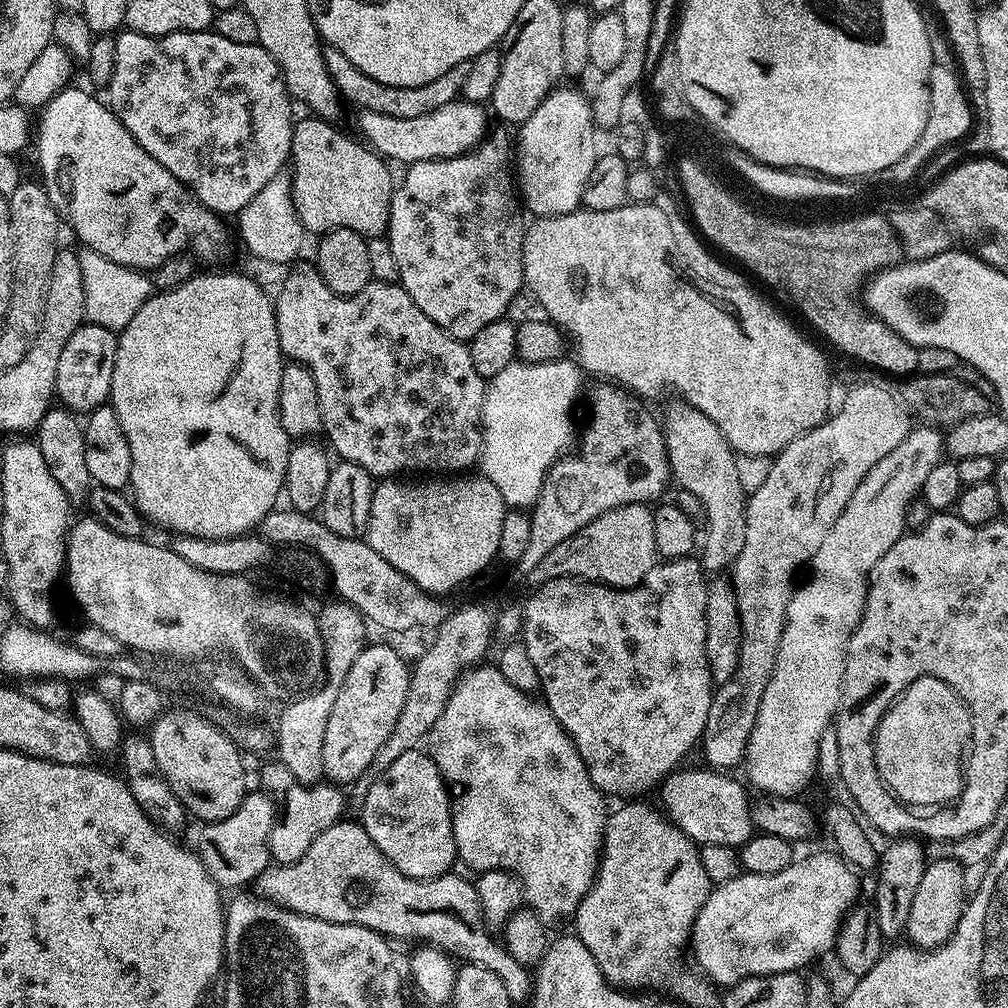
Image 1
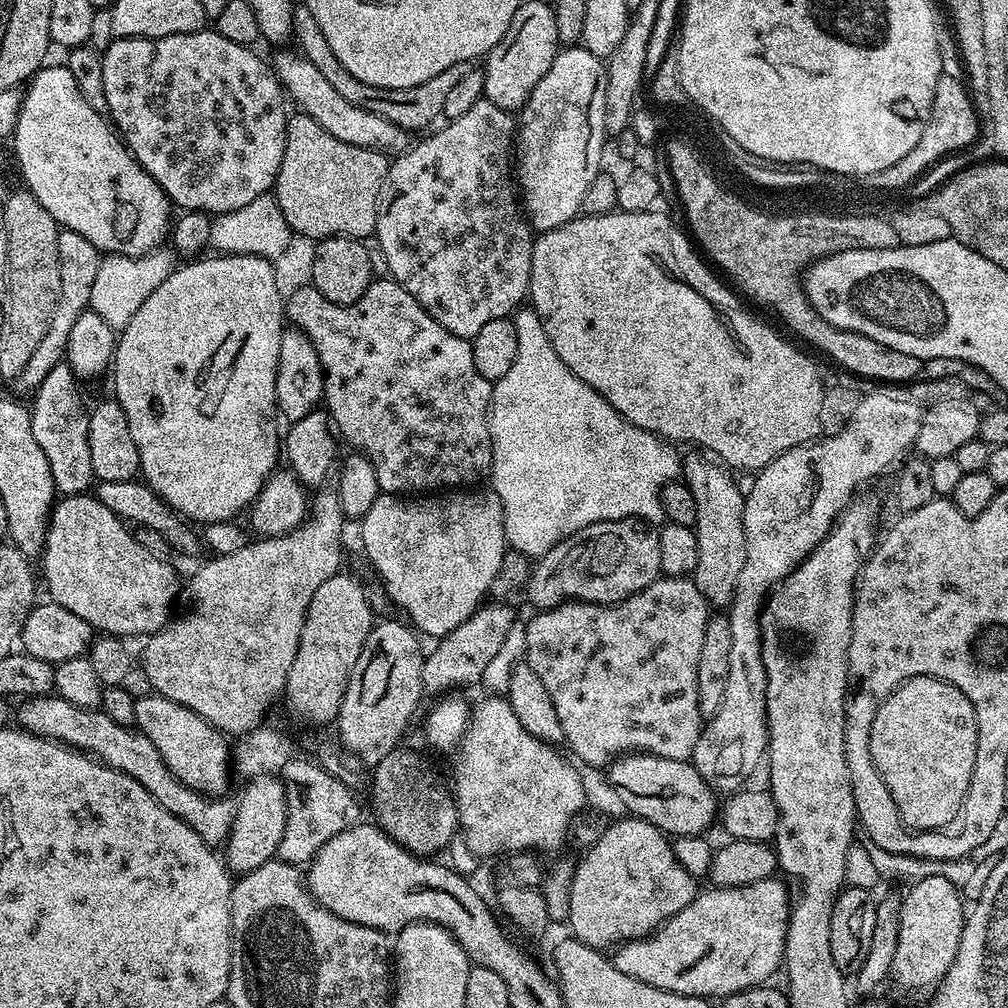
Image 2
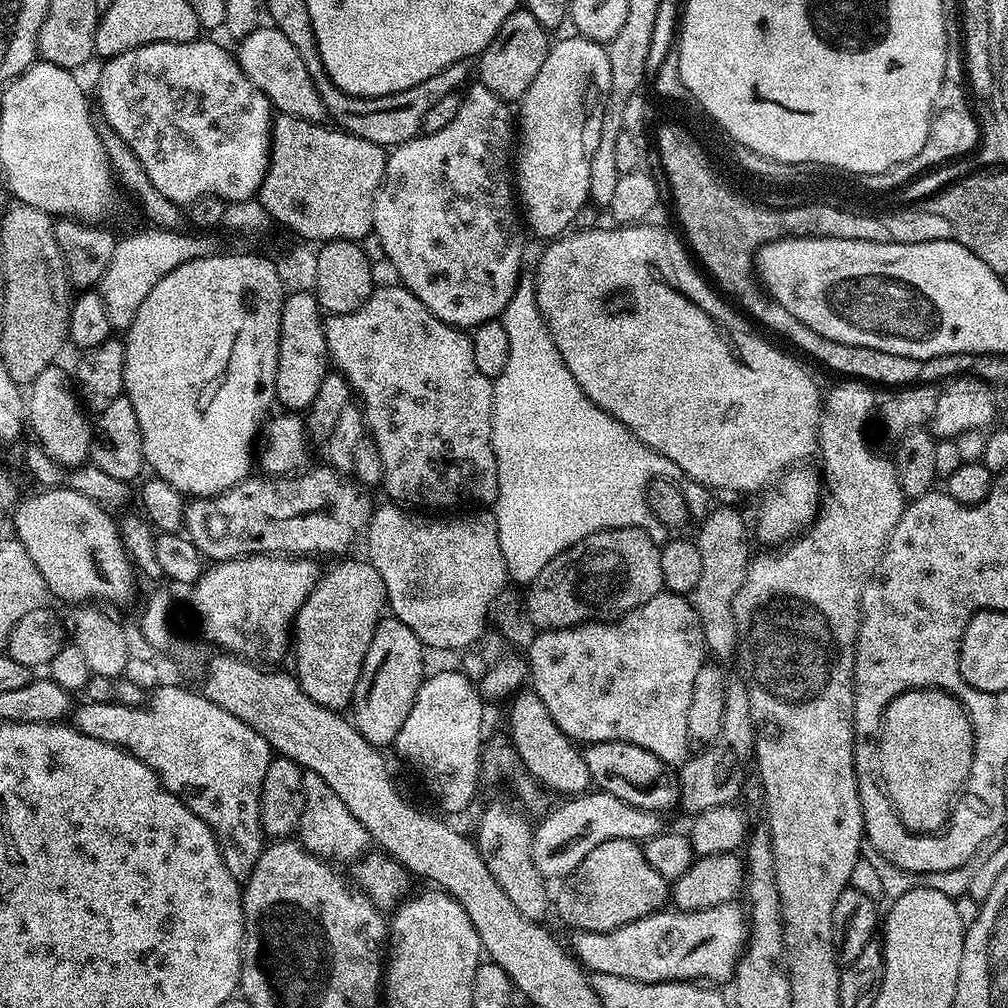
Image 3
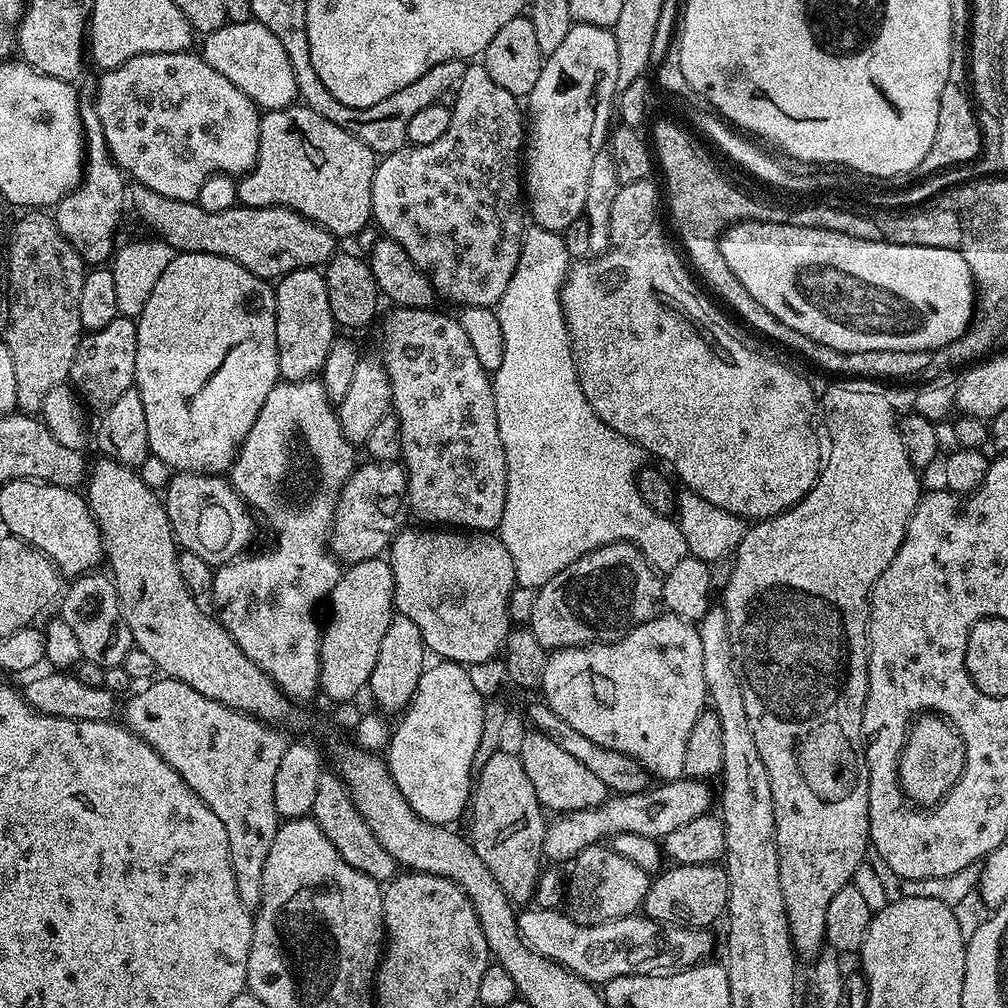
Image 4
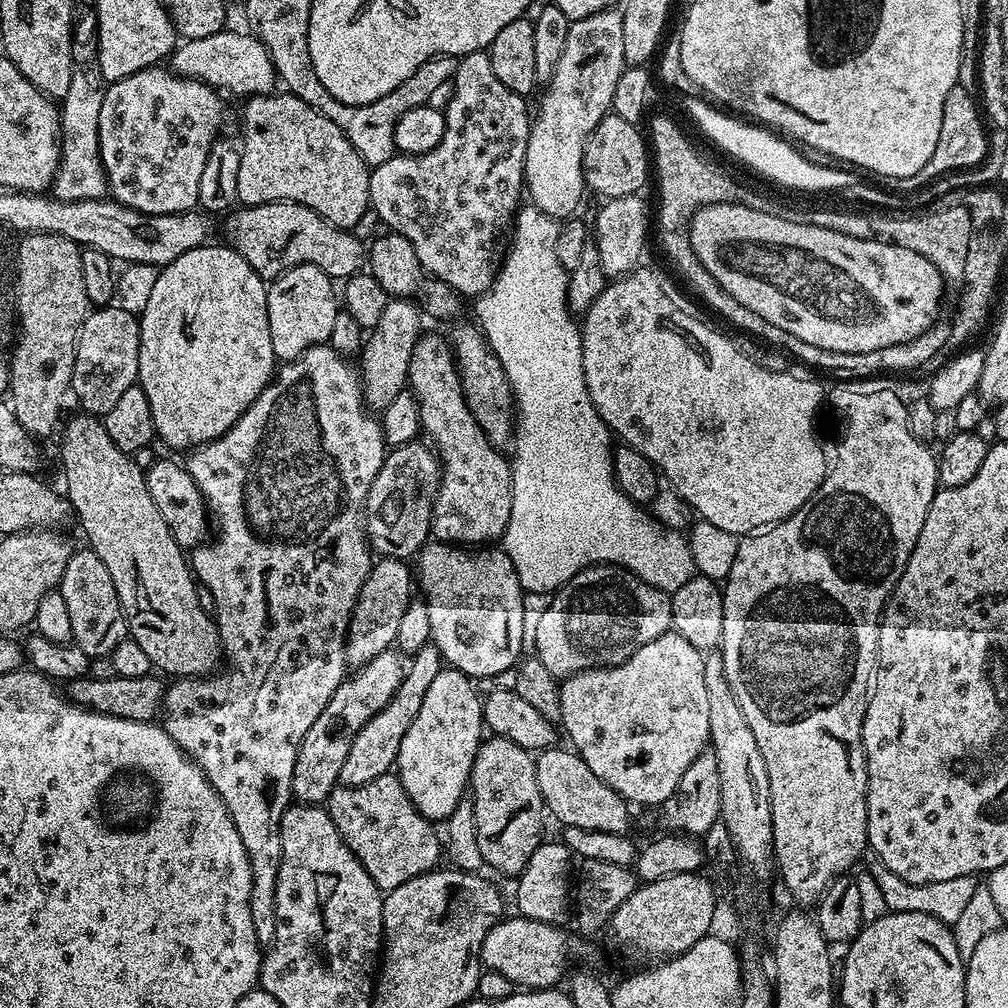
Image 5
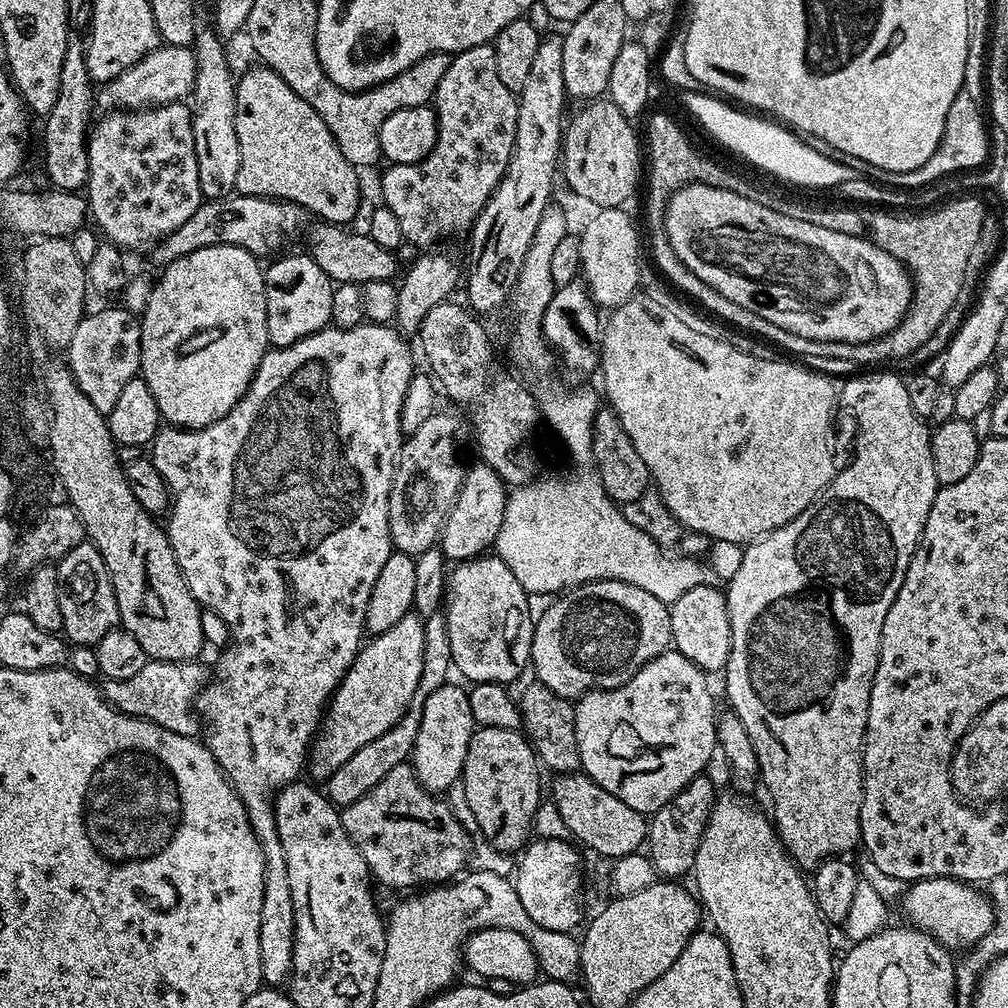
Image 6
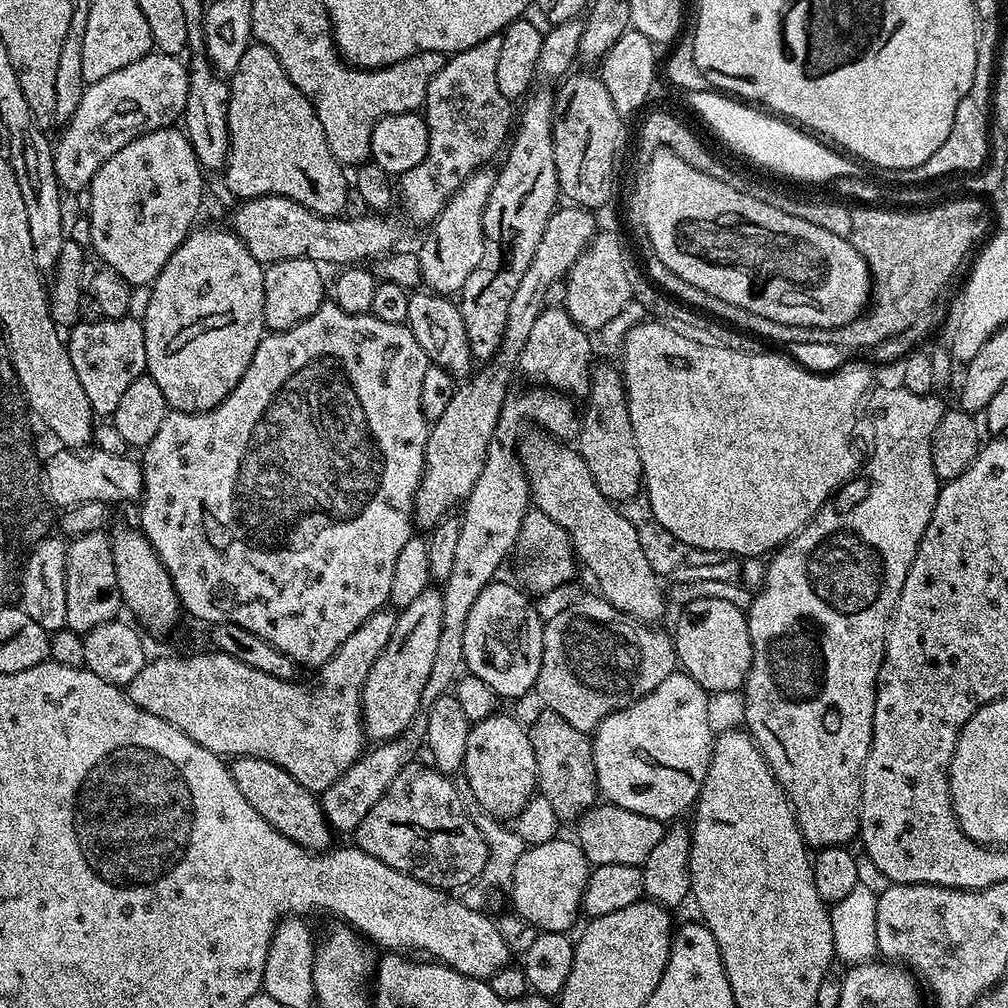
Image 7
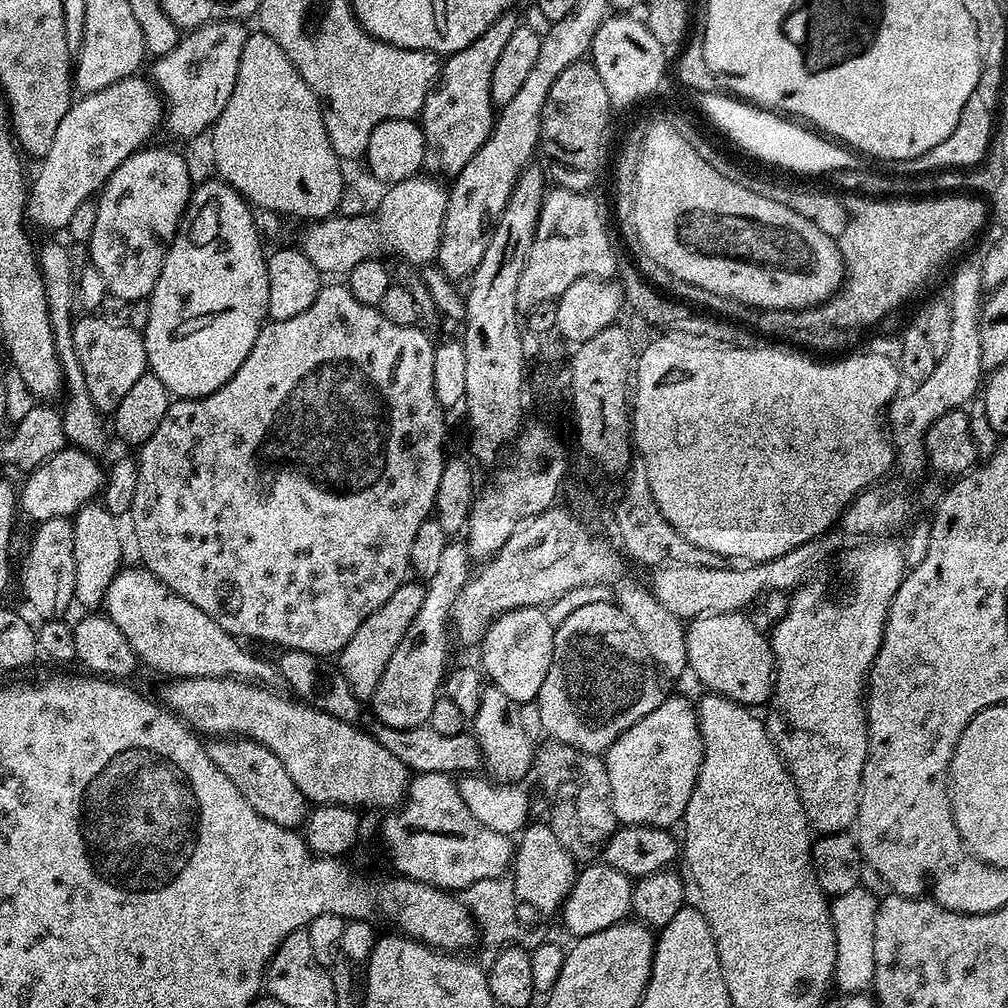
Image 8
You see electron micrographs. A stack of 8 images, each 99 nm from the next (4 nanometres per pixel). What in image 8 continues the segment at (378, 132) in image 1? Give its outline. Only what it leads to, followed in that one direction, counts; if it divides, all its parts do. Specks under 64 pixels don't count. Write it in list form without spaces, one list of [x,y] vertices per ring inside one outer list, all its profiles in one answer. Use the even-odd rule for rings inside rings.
[[[143,75],[127,76],[110,86],[106,90],[89,92],[81,95],[66,110],[66,118],[58,125],[58,131],[54,134],[54,142],[50,150],[39,161],[40,169],[36,172],[36,177],[30,180],[30,195],[28,198],[27,219],[36,224],[41,224],[44,228],[67,229],[74,210],[82,206],[82,202],[93,199],[100,189],[108,181],[108,176],[126,162],[135,152],[140,151],[149,143],[148,140],[156,132],[156,127],[161,127],[166,116],[166,108],[162,103],[162,97],[155,91],[153,85],[147,79],[143,80]]]

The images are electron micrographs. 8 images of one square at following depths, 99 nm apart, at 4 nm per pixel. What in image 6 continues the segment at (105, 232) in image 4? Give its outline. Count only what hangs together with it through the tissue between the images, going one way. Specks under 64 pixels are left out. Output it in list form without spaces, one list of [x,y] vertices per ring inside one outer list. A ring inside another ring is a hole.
[[[76,30],[69,31],[66,58],[62,58],[62,78],[59,79],[58,98],[54,110],[43,117],[44,124],[44,172],[53,189],[79,193],[88,182],[88,119],[94,109],[94,82],[86,66],[86,40]]]

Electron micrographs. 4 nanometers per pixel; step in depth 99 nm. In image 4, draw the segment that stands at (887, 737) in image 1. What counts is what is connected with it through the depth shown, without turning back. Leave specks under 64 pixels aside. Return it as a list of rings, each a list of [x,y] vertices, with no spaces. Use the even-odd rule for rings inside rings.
[[[935,714],[921,715],[909,729],[899,760],[899,780],[905,797],[922,808],[939,804],[956,784],[965,768],[964,743],[943,717]]]

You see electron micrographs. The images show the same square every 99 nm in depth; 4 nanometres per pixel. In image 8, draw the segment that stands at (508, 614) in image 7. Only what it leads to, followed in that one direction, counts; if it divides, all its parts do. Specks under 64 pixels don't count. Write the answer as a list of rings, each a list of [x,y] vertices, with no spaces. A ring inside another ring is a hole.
[[[543,607],[515,608],[502,614],[488,627],[488,633],[478,645],[478,664],[483,675],[517,706],[531,705],[538,690],[542,690],[542,682],[546,682],[554,654],[555,633],[555,627],[549,622],[548,613]]]

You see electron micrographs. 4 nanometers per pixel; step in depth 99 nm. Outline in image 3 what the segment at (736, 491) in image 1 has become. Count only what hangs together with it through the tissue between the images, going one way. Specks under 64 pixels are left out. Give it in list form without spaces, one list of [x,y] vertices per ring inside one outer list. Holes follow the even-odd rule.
[[[713,511],[695,537],[702,554],[702,575],[698,577],[698,586],[690,594],[694,610],[700,619],[704,647],[716,656],[728,656],[737,651],[738,637],[736,619],[734,618],[734,594],[738,594],[738,586],[742,586],[742,578],[746,578],[749,563],[754,549],[748,545],[750,528],[740,520],[728,520],[724,512]]]

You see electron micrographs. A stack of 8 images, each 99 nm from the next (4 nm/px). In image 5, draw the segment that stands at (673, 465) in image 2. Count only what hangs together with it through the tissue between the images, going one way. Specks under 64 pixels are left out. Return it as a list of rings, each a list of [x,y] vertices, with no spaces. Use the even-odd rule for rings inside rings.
[[[531,202],[525,203],[517,211],[514,217],[514,229],[516,237],[512,240],[512,249],[508,252],[508,257],[503,257],[496,273],[496,281],[492,287],[482,296],[475,297],[476,304],[475,323],[481,332],[484,333],[488,344],[492,348],[492,353],[498,358],[502,370],[506,374],[509,386],[512,387],[512,399],[514,401],[514,449],[516,457],[511,457],[512,465],[512,505],[510,506],[510,522],[506,526],[502,537],[503,551],[508,553],[510,562],[518,574],[518,582],[525,592],[546,592],[555,593],[556,589],[563,586],[574,574],[578,574],[583,568],[590,568],[593,564],[614,564],[623,566],[629,572],[633,572],[642,582],[654,586],[658,590],[666,593],[674,593],[678,586],[682,586],[691,576],[697,575],[694,558],[691,556],[691,548],[688,545],[688,537],[683,531],[666,528],[659,524],[652,517],[651,511],[645,510],[641,505],[634,503],[626,493],[616,485],[616,475],[612,469],[612,458],[614,455],[613,433],[610,431],[603,418],[598,414],[594,402],[588,393],[586,378],[584,377],[584,367],[582,366],[582,338],[580,337],[582,328],[579,323],[574,321],[573,313],[568,311],[568,277],[569,272],[562,266],[558,258],[558,230],[561,221],[550,214],[543,213]]]

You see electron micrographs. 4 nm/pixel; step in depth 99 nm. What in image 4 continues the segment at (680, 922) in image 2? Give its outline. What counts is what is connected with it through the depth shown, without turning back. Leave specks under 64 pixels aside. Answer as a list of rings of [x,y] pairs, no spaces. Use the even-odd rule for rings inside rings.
[[[528,906],[517,915],[516,925],[530,951],[561,964],[575,976],[597,986],[623,976],[650,976],[690,968],[707,961],[712,952],[711,931],[682,928],[679,924],[659,924],[643,914],[623,916],[601,924],[579,924],[555,908]]]

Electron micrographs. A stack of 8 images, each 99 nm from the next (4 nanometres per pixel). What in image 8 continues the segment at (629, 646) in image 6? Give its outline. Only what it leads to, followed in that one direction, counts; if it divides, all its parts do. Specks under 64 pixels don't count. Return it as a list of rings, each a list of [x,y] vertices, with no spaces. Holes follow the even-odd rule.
[[[594,602],[594,606],[581,606],[574,610],[566,622],[555,625],[554,654],[546,682],[538,690],[534,709],[540,715],[540,724],[558,744],[574,746],[583,752],[607,753],[608,747],[630,726],[659,706],[662,699],[661,681],[638,630],[612,602]]]

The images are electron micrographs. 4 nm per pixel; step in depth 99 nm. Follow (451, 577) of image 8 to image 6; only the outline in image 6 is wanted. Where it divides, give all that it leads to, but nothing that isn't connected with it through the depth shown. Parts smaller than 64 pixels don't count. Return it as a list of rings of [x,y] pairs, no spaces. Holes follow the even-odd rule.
[[[415,614],[406,615],[402,622],[390,626],[390,630],[375,633],[371,639],[361,647],[356,661],[337,686],[326,719],[310,745],[306,772],[313,776],[313,781],[328,781],[334,770],[354,758],[366,742],[374,742],[374,738],[386,734],[386,730],[406,714],[410,698],[414,698],[414,690],[418,690],[418,678],[422,676],[424,620]]]

